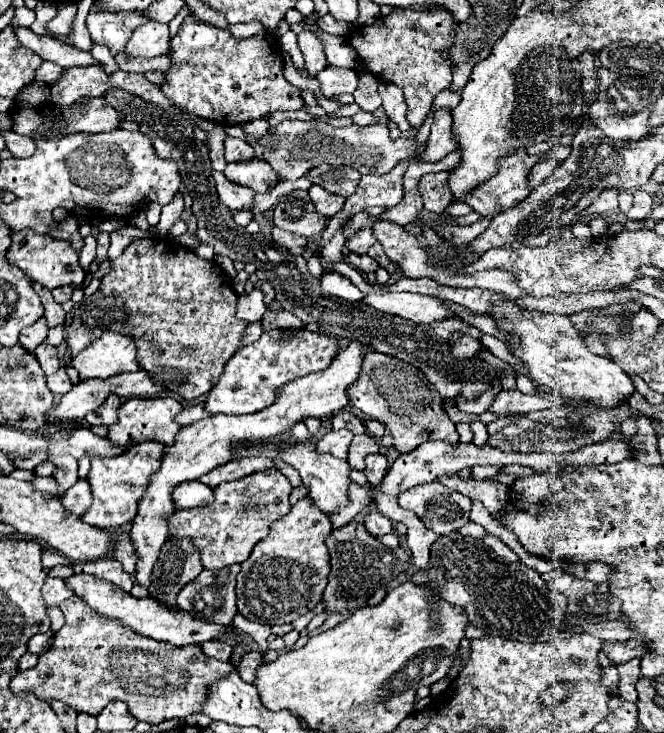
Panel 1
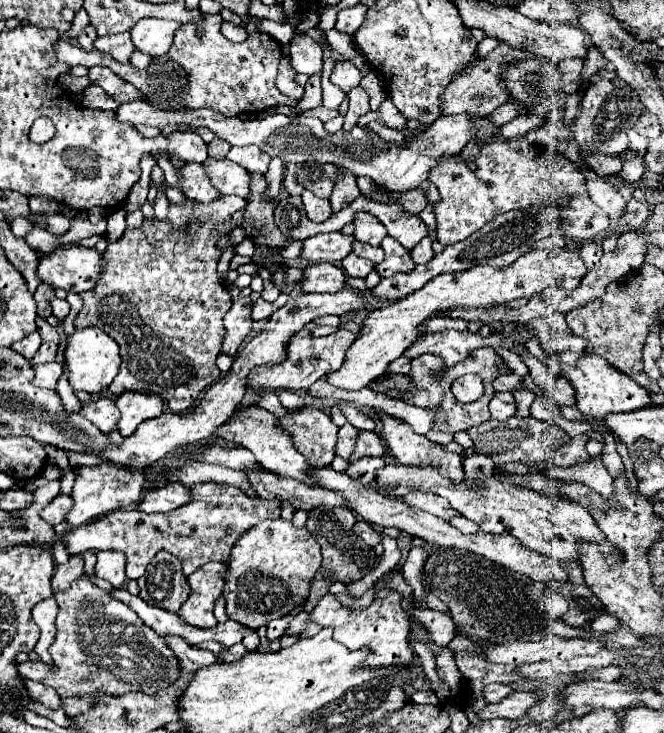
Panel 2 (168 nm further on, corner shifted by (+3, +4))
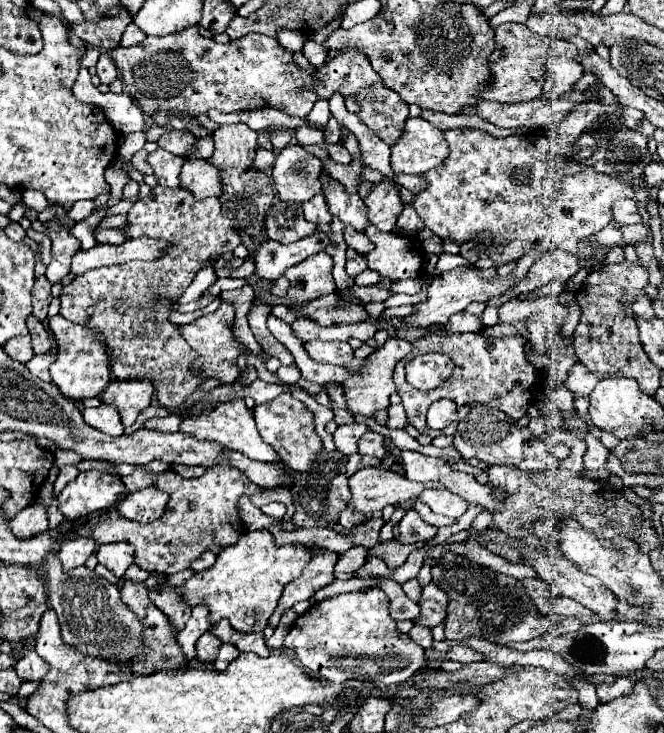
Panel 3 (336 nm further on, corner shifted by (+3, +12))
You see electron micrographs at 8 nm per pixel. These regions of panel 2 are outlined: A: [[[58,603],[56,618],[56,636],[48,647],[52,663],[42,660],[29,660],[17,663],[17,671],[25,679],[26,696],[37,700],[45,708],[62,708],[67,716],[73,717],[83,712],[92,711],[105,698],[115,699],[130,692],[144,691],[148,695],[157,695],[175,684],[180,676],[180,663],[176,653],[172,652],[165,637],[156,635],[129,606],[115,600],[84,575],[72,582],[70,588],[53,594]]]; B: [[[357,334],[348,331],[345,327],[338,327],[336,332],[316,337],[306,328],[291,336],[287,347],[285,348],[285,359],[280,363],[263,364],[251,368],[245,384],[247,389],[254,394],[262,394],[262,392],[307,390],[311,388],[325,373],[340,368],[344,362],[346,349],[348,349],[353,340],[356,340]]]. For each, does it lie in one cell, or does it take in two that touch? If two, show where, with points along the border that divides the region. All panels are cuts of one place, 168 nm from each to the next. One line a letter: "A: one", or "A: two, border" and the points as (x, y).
A: two, border (25, 679), (32, 679), (50, 686), (59, 696), (61, 707)
B: one

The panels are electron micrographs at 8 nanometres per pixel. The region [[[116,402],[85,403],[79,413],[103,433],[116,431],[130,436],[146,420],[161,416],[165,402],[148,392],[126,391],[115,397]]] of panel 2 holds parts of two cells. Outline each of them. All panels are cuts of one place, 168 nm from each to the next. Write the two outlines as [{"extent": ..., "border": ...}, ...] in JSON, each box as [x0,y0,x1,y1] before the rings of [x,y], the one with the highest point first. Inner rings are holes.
[{"extent":[115,392,166,437],"border":[[[122,392],[115,397],[115,401],[121,412],[117,430],[123,437],[132,435],[146,420],[161,416],[166,408],[160,396],[148,392]]]},{"extent":[79,402,121,433],"border":[[[116,402],[85,403],[79,413],[103,433],[116,431],[118,419],[121,417]]]}]

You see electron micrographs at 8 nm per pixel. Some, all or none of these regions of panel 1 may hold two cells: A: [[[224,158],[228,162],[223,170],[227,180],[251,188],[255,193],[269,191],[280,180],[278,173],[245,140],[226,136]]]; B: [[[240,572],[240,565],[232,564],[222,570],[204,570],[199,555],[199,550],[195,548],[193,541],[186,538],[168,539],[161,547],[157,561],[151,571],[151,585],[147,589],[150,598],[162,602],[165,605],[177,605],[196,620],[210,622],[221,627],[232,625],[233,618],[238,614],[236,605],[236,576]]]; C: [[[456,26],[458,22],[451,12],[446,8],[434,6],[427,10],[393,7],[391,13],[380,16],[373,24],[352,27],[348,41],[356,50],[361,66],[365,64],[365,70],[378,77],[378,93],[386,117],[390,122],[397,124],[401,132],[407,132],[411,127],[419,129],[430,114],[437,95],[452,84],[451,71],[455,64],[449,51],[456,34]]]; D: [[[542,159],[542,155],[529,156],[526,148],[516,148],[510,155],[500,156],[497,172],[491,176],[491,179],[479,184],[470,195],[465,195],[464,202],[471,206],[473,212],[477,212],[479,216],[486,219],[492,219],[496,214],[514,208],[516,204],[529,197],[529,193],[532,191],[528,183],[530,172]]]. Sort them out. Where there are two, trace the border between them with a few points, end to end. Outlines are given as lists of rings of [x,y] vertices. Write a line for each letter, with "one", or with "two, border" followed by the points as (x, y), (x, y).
A: two, border (259, 156), (243, 160), (228, 163)
B: two, border (204, 570), (176, 595), (176, 603)
C: two, border (378, 79), (390, 80), (401, 91), (405, 105), (406, 120), (411, 126)
D: one

